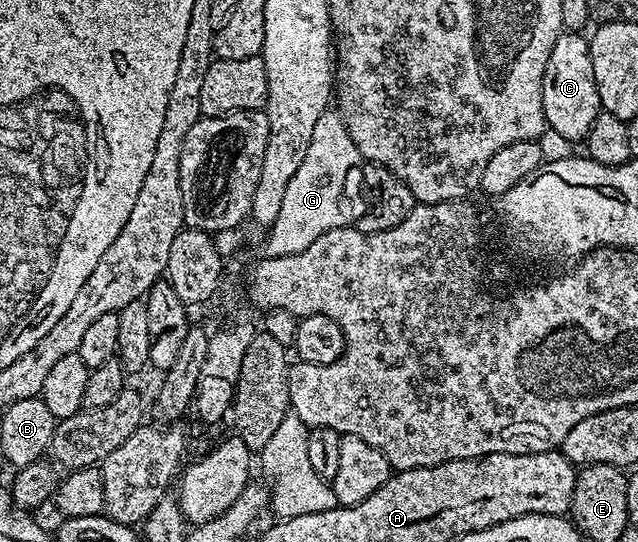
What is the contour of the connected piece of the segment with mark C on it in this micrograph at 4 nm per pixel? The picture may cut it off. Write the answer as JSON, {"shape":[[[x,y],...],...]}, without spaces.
{"shape":[[[563,31],[548,55],[548,67],[544,67],[542,98],[544,99],[544,119],[547,126],[573,143],[585,142],[596,115],[603,112],[600,91],[592,71],[592,55],[589,40],[578,31]]]}

